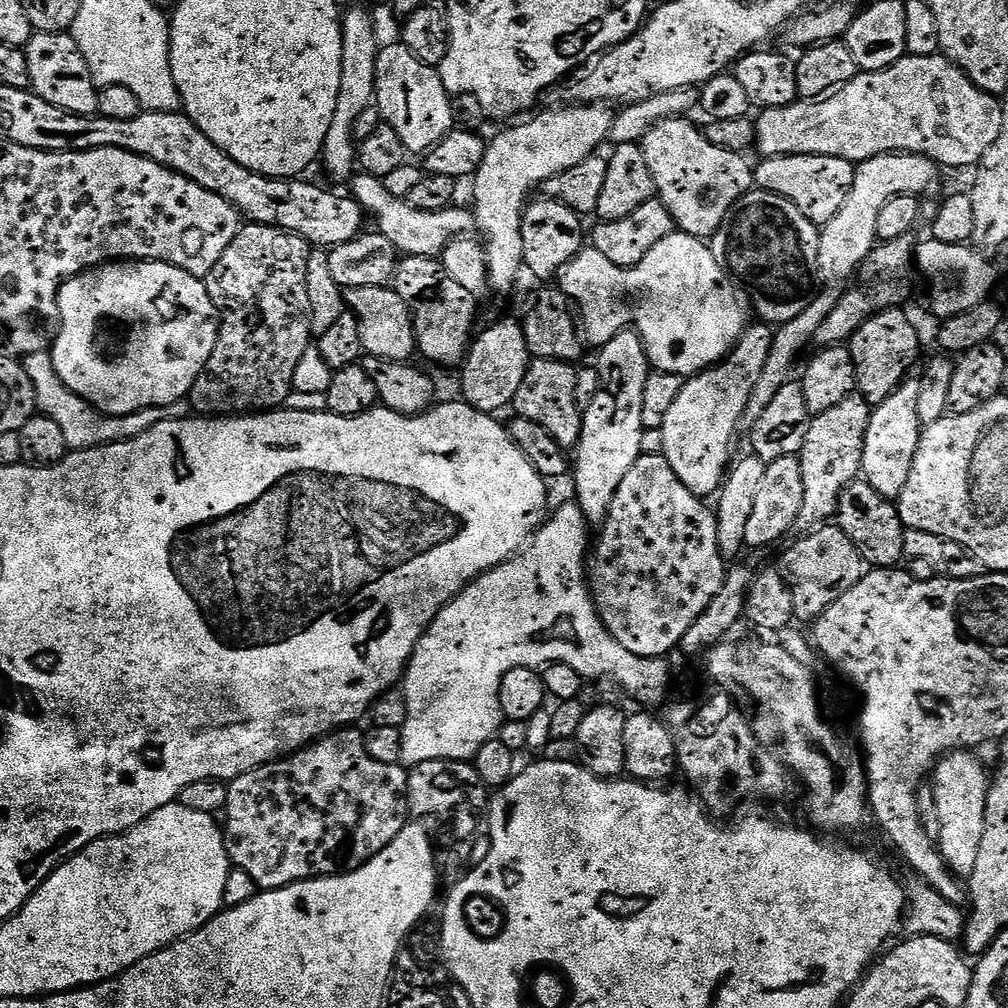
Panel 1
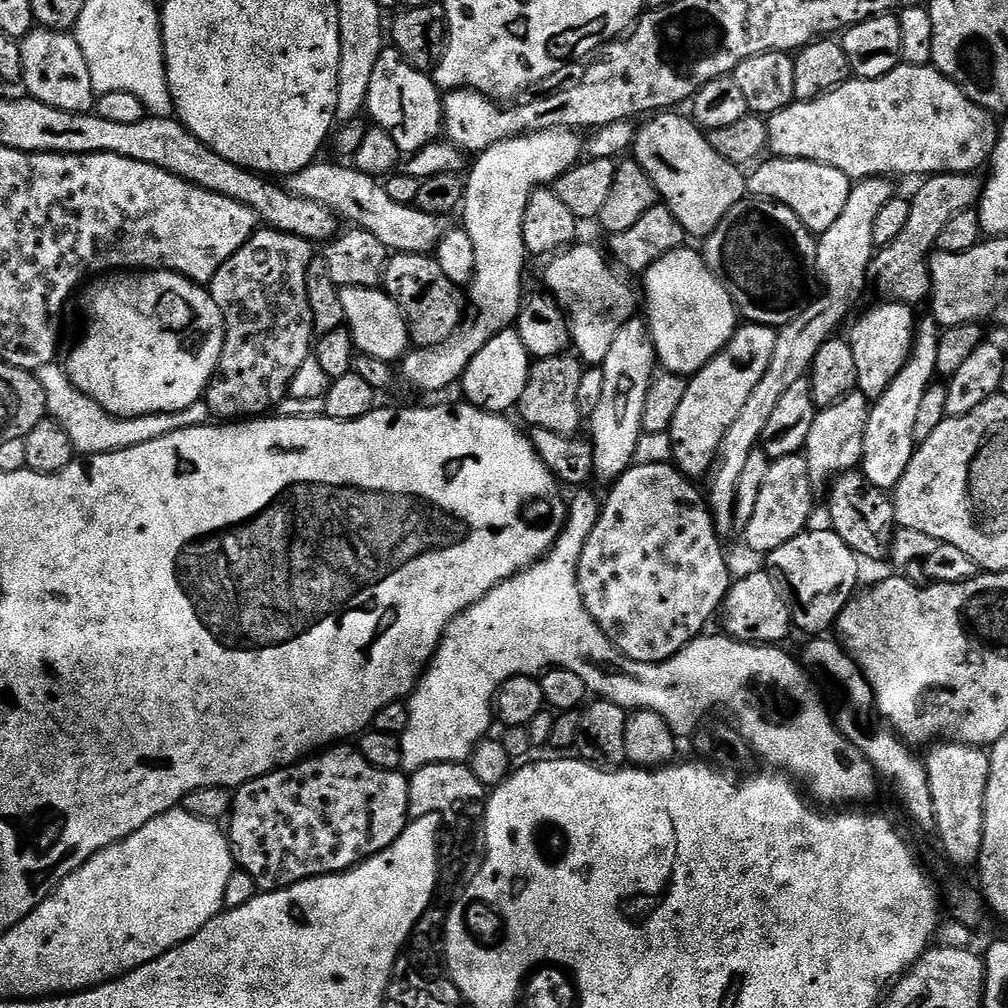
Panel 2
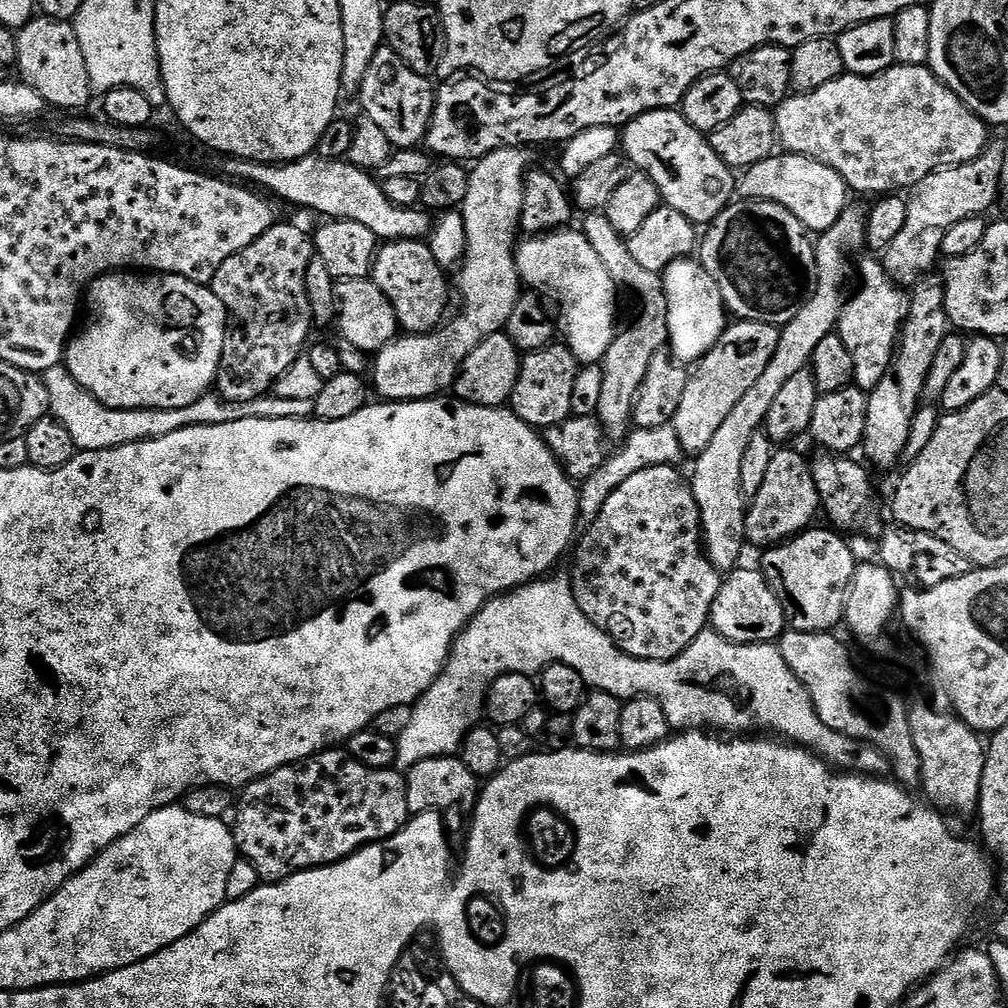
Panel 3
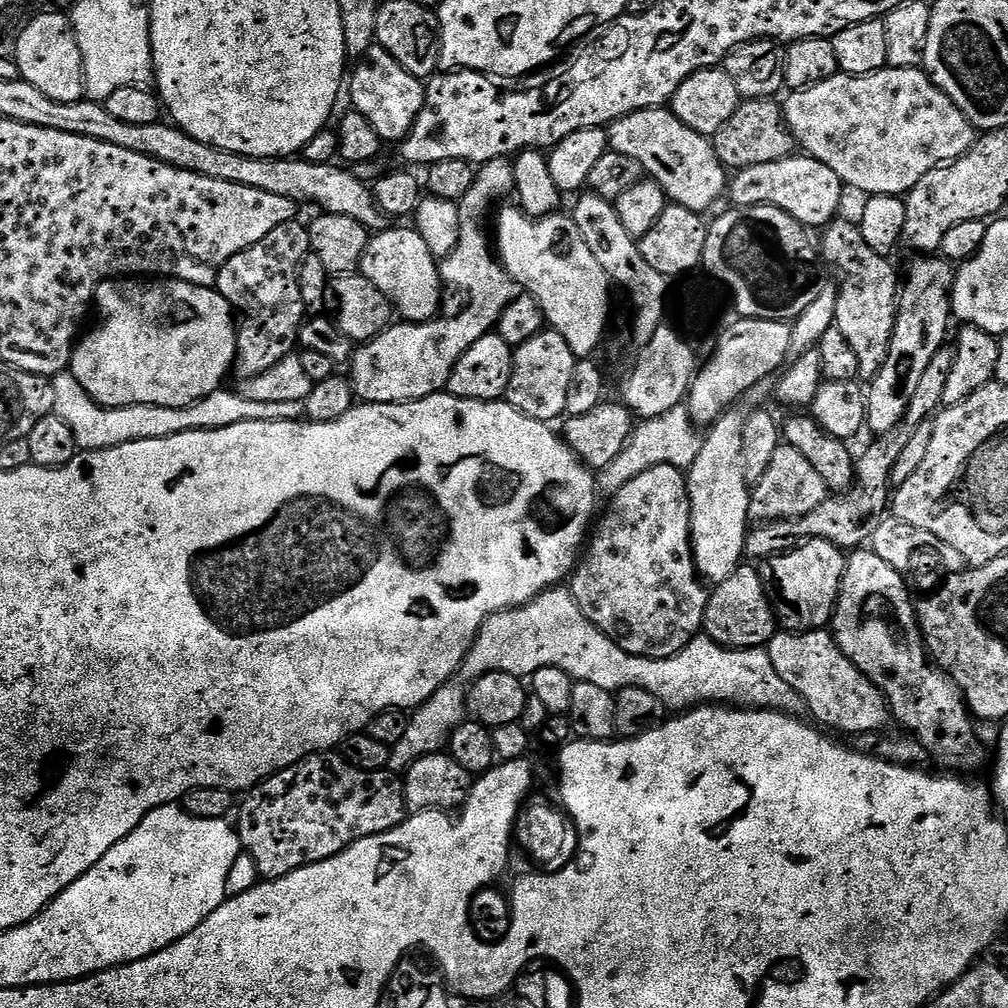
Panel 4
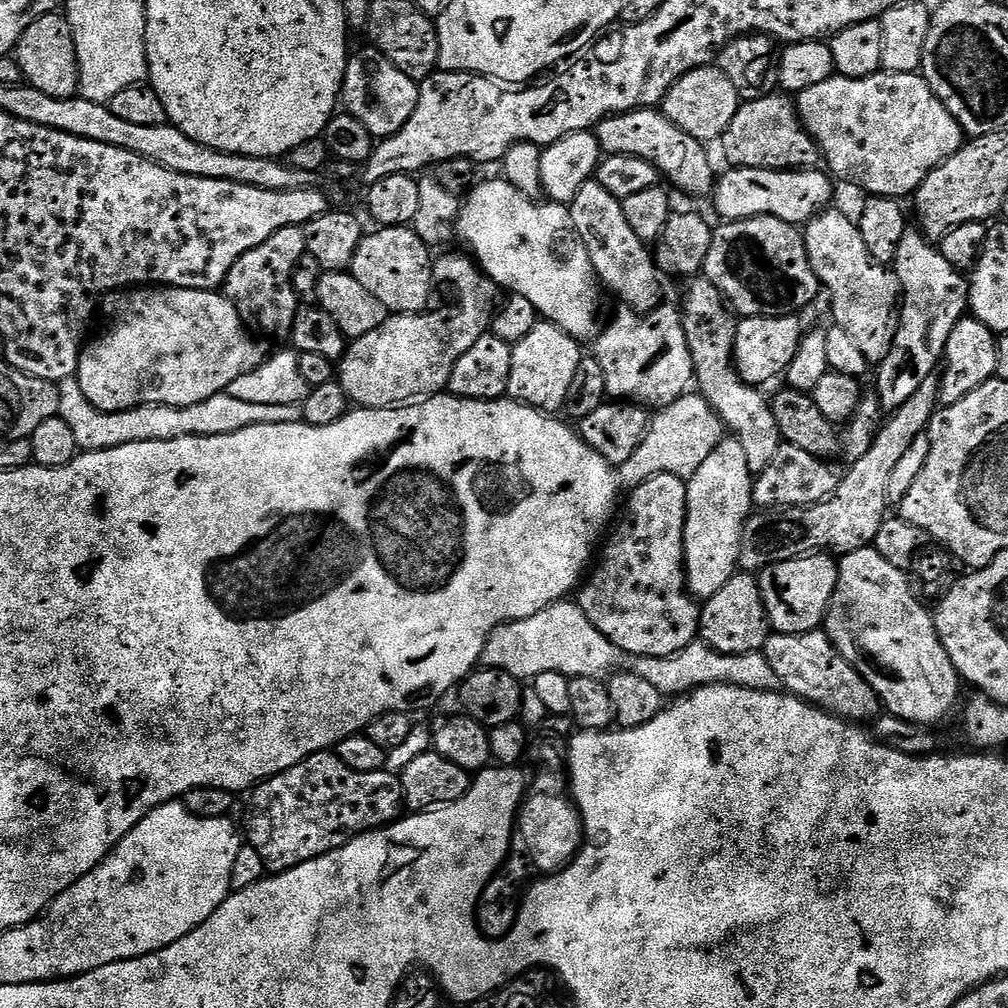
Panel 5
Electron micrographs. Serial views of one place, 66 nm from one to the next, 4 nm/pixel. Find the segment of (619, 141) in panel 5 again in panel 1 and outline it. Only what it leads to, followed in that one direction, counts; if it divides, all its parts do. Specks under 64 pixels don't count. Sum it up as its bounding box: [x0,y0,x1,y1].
[642,118,753,238]

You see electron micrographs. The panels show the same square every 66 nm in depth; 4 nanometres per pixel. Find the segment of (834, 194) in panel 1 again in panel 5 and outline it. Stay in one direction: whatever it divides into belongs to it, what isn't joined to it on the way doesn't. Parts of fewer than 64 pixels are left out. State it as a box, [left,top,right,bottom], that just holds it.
[714,168,833,226]

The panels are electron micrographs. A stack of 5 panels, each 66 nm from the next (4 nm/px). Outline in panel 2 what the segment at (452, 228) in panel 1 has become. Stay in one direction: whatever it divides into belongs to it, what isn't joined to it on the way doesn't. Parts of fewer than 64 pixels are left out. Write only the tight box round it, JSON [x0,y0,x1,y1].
[286,162,445,254]

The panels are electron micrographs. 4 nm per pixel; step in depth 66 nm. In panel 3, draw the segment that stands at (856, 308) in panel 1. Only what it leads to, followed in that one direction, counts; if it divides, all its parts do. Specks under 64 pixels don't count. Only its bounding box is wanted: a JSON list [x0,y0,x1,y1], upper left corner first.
[882,142,1004,290]

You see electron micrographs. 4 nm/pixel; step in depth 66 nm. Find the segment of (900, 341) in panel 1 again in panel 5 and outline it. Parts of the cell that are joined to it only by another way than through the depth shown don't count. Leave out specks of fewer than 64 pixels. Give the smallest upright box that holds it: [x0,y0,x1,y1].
[803,210,902,366]

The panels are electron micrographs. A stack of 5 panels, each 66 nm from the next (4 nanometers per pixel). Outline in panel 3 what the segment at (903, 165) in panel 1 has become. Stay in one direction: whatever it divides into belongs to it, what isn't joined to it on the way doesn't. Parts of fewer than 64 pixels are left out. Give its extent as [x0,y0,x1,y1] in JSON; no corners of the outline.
[690,206,866,574]

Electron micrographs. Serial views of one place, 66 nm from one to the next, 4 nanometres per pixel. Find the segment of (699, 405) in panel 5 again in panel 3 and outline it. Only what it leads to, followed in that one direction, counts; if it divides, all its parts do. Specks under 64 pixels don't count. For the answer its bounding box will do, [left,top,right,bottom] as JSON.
[579,424,686,521]

